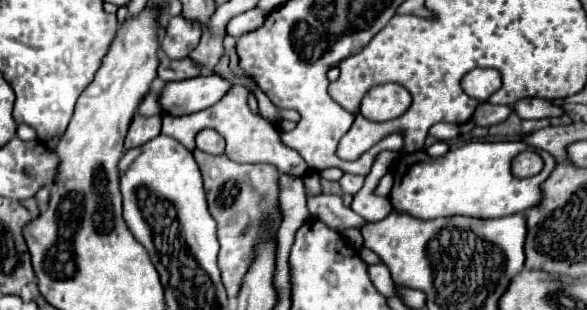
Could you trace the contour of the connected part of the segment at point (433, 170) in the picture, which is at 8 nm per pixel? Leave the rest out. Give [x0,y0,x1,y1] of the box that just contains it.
[392,141,556,219]

